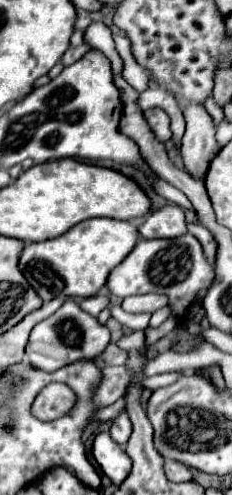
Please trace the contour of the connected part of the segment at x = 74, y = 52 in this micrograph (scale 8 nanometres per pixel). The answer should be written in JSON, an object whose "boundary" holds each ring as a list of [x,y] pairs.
{"boundary":[[[83,43],[83,45],[79,45],[79,47],[69,47],[67,51],[65,51],[65,55],[63,55],[63,63],[65,65],[71,65],[71,63],[75,63],[75,61],[79,61],[87,51],[91,51],[91,47],[87,45],[87,43]]]}

